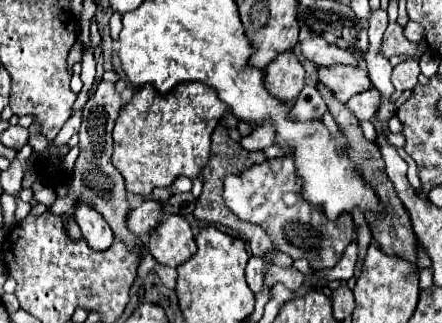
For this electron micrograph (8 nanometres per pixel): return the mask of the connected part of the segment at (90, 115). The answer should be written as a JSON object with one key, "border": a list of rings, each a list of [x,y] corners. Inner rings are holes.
{"border":[[[101,81],[97,85],[95,95],[87,101],[87,105],[83,107],[83,121],[79,127],[79,157],[75,161],[75,169],[73,169],[73,177],[69,181],[69,195],[63,199],[57,199],[53,203],[53,207],[49,207],[49,213],[53,215],[65,215],[65,213],[75,213],[75,201],[85,201],[87,205],[93,205],[103,217],[105,221],[111,225],[115,237],[119,237],[121,241],[127,243],[127,247],[135,247],[139,245],[139,237],[135,237],[127,227],[125,227],[125,217],[129,213],[129,201],[127,201],[127,191],[123,185],[123,177],[121,173],[113,167],[111,163],[111,153],[113,153],[113,125],[119,117],[119,109],[121,109],[121,97],[115,91],[113,83]]]}

